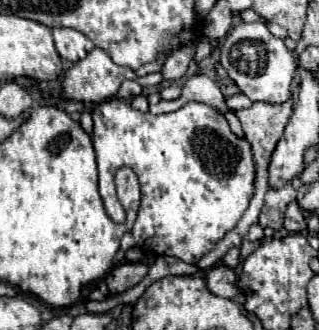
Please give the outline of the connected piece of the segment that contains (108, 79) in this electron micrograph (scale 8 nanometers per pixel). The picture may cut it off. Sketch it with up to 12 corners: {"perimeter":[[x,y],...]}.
{"perimeter":[[95,48],[63,78],[75,102],[105,102],[135,74]]}

